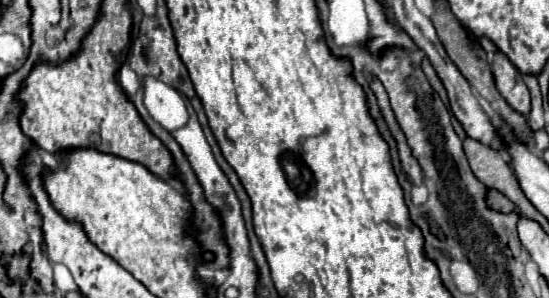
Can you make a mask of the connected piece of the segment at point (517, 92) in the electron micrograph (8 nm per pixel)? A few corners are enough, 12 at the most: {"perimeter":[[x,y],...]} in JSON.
{"perimeter":[[501,50],[491,66],[495,86],[511,108],[527,116],[529,90]]}

